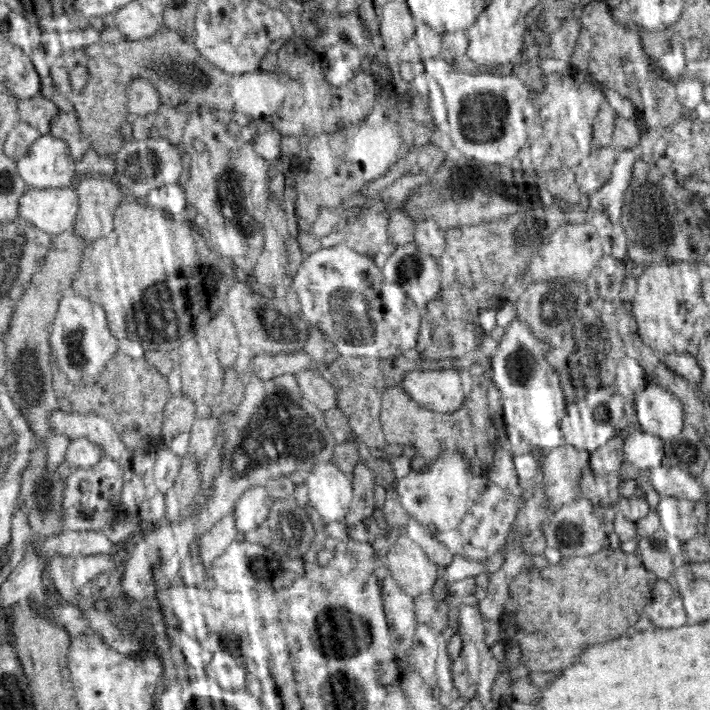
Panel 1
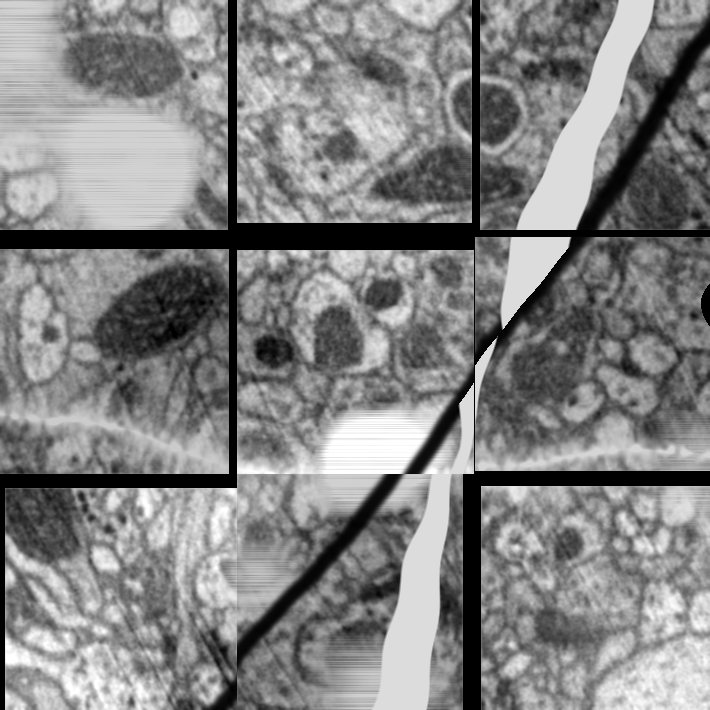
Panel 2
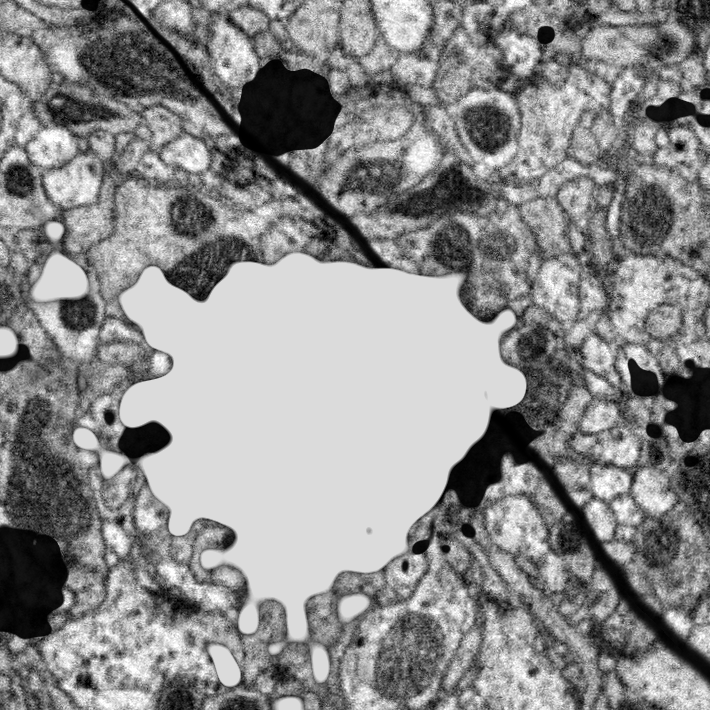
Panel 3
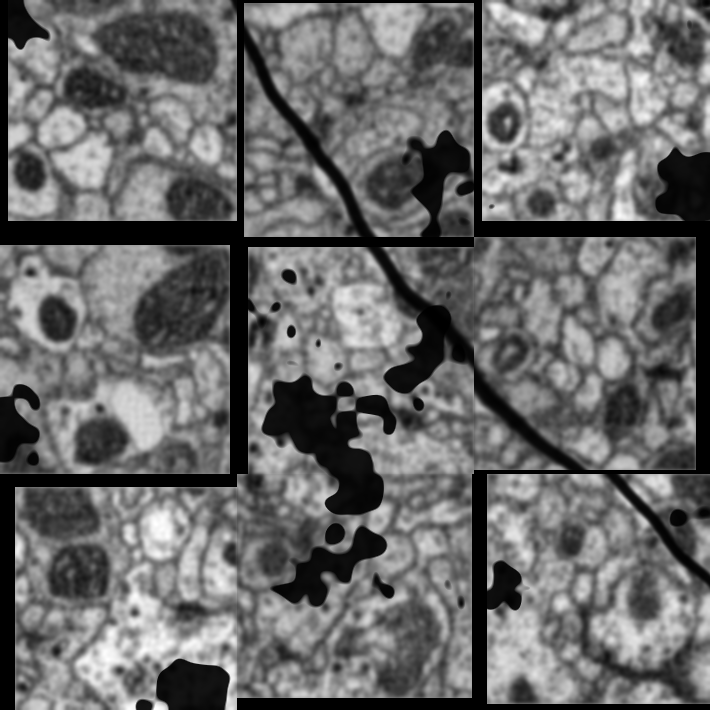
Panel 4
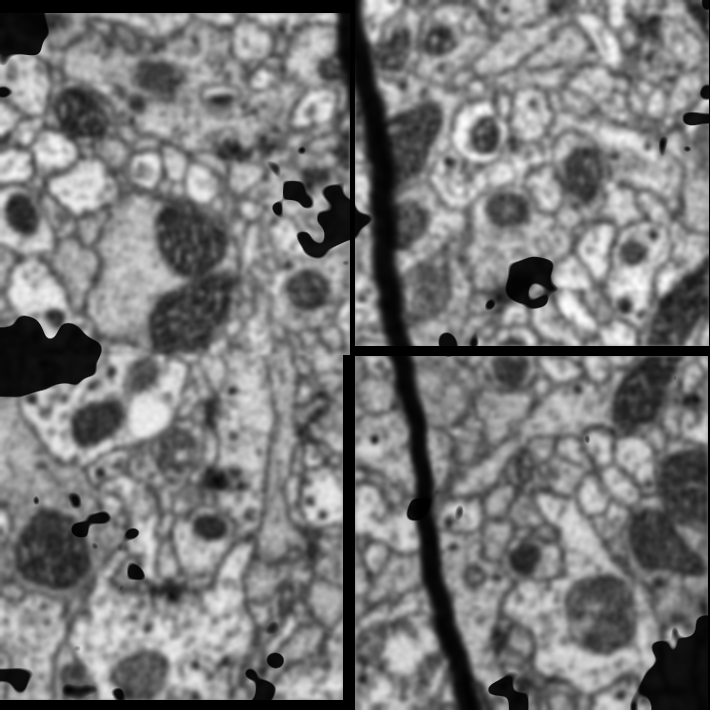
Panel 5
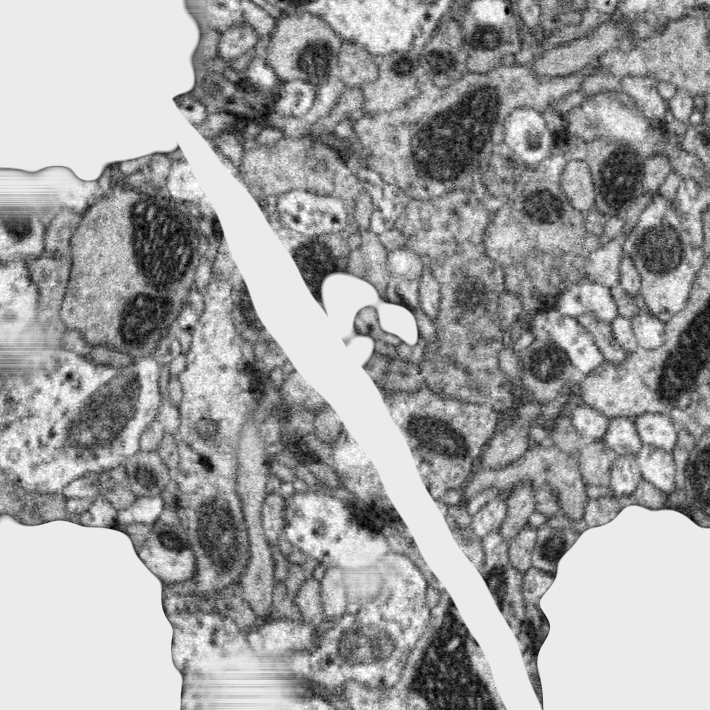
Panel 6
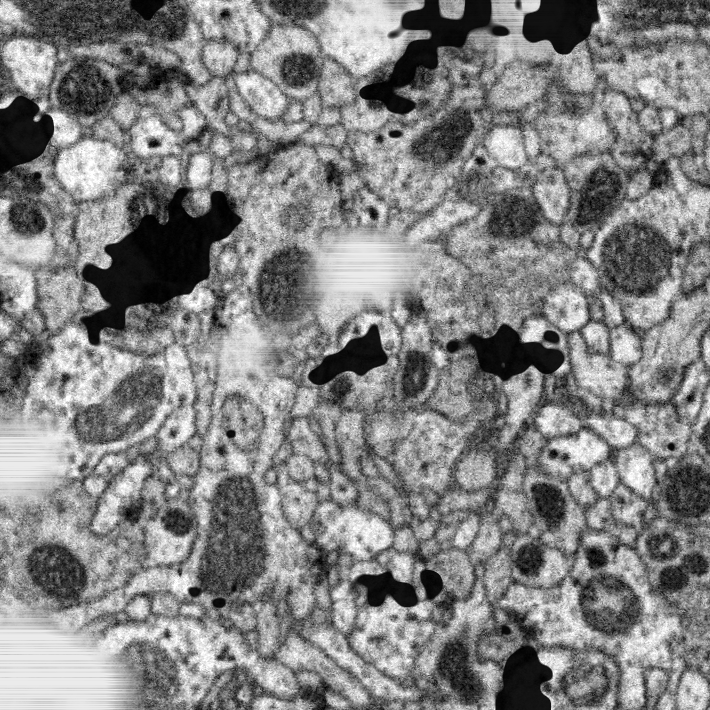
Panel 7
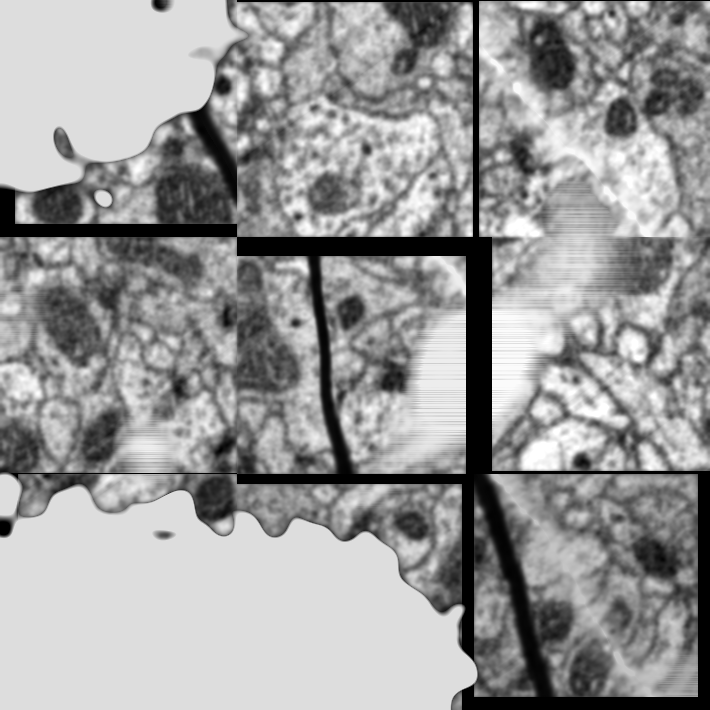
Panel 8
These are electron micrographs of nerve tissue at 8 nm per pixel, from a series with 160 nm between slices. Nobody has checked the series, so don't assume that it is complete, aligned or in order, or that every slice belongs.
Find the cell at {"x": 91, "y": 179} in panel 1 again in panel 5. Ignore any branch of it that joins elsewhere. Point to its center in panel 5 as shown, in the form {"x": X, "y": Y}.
{"x": 77, "y": 266}

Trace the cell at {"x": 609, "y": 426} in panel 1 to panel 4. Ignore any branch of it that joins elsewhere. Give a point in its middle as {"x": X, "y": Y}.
{"x": 590, "y": 395}

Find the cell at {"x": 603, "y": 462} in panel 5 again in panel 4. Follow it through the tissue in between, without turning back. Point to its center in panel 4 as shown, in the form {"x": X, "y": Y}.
{"x": 590, "y": 443}

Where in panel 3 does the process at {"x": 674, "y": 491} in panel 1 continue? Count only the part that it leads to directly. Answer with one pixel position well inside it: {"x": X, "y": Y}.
{"x": 607, "y": 482}

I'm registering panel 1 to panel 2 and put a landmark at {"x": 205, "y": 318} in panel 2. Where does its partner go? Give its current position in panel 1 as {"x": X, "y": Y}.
{"x": 231, "y": 306}

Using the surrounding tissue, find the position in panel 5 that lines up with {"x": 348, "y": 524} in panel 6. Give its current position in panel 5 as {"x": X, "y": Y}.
{"x": 385, "y": 512}

